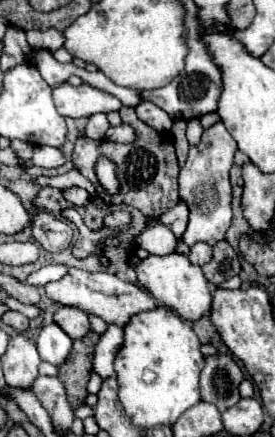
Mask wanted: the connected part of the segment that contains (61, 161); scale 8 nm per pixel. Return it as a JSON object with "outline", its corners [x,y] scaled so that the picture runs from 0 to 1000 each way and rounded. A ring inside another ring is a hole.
{"outline":[[[131,334],[116,371],[153,384],[218,384],[240,375],[240,352],[218,339],[189,334]]]}

